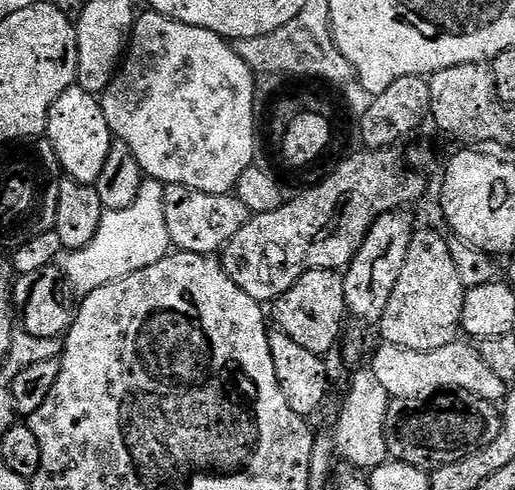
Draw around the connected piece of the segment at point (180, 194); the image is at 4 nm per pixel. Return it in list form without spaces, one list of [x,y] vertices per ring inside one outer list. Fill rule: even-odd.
[[[169,184],[164,190],[164,222],[173,249],[182,252],[213,254],[236,236],[246,219],[246,209],[235,195],[190,192],[181,184]]]

